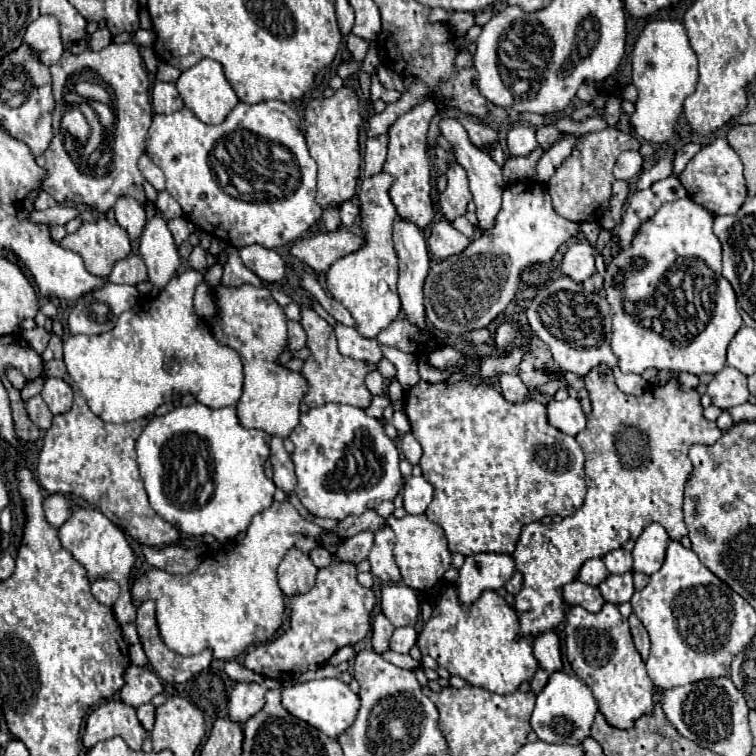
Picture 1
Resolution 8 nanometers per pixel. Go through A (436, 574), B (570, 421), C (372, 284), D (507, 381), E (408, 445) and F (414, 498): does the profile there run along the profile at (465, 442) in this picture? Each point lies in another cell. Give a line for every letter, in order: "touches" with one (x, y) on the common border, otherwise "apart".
A: touches (442, 528)
B: touches (552, 424)
C: apart
D: touches (511, 402)
E: touches (419, 443)
F: touches (432, 493)

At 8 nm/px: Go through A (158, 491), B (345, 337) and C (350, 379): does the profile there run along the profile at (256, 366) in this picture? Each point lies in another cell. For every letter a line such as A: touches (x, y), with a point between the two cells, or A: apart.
A: touches (249, 428)
B: apart
C: touches (307, 383)

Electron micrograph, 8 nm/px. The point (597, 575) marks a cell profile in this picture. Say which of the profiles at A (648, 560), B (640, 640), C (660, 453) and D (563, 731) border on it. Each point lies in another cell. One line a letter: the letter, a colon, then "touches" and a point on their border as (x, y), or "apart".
A: apart
B: apart
C: touches (584, 562)
D: apart

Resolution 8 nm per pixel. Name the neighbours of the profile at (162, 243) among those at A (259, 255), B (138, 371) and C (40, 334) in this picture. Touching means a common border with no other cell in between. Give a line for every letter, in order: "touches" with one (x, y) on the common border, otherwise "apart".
A: apart
B: touches (164, 285)
C: apart

